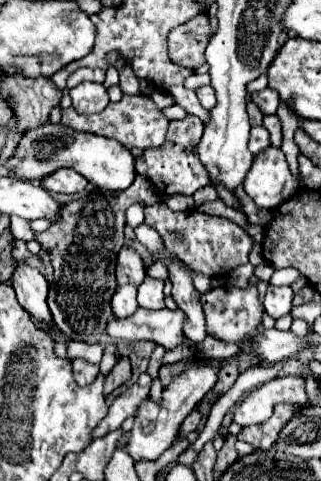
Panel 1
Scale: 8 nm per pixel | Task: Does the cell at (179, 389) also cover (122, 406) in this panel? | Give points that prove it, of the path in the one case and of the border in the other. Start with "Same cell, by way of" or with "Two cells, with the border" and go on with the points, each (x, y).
Two cells, with the border (135, 416), (135, 413), (137, 413), (137, 409), (139, 409), (139, 407), (149, 398)

